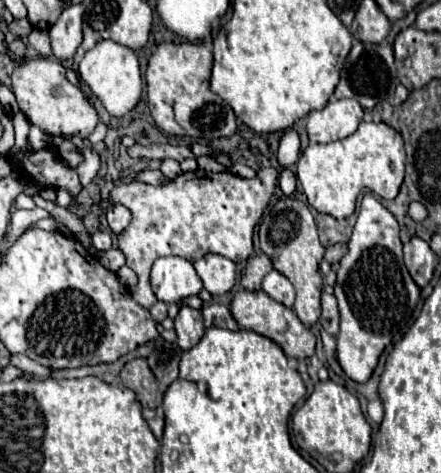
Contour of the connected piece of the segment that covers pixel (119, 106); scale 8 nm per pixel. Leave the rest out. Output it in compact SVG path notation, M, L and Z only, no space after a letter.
M99 41L93 49L89 49L79 63L79 77L83 83L89 85L89 89L105 105L111 117L121 117L129 113L139 103L143 91L141 69L135 53L115 41Z

